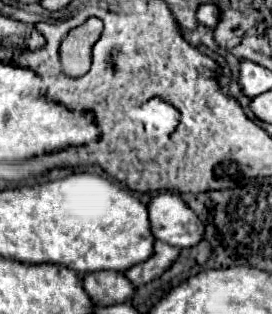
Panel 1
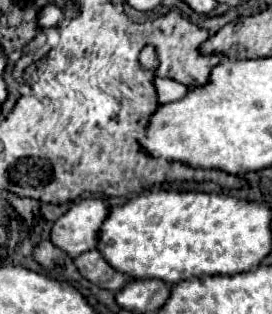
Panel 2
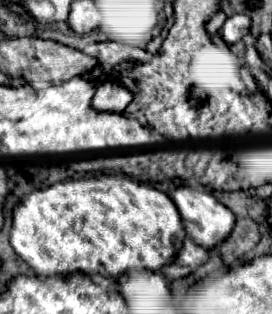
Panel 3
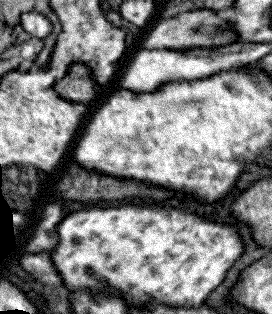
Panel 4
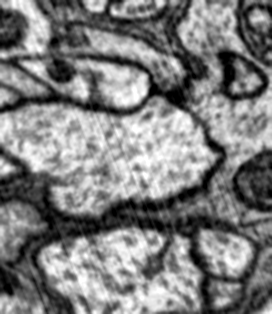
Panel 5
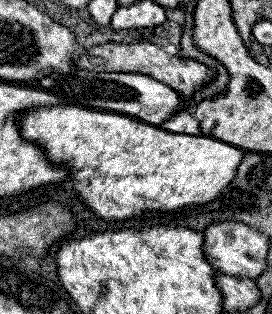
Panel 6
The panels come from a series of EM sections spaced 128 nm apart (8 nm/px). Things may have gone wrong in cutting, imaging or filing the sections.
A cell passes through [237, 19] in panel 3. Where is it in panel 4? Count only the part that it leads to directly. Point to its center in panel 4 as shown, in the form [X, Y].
[36, 24]

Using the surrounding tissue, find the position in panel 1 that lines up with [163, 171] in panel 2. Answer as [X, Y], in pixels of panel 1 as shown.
[108, 171]

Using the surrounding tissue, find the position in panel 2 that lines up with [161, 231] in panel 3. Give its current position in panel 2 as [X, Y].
[108, 252]

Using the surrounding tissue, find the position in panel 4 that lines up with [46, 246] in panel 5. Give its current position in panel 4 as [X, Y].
[218, 241]

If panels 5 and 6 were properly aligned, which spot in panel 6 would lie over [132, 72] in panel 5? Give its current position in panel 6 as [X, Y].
[130, 83]

